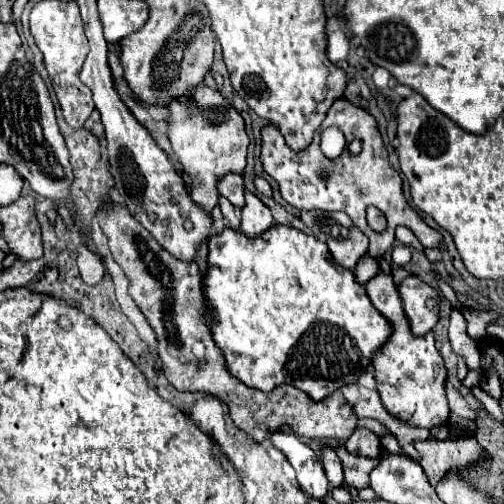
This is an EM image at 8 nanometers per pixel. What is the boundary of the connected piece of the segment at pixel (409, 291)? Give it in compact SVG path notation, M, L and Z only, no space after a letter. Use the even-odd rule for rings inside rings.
M408 275L398 285L398 291L404 303L404 311L410 319L412 333L414 335L430 333L438 323L438 305L440 305L438 291L426 285L416 275Z

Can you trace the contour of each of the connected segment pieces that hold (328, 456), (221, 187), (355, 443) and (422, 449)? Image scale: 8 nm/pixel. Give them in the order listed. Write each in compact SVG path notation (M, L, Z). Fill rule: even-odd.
M322 445L322 455L320 455L322 467L326 471L326 477L332 487L342 487L344 483L344 473L342 473L342 463L336 455L336 449L330 445Z
M230 173L226 175L220 183L218 183L218 191L222 197L226 197L234 207L242 209L244 207L244 179L238 173Z
M356 429L344 445L346 445L348 453L368 457L368 459L376 459L380 455L380 449L382 449L378 435L374 431L368 431L368 429Z
M466 433L450 435L446 441L414 441L414 447L420 453L420 465L432 485L436 485L446 471L466 469L484 455L476 439Z

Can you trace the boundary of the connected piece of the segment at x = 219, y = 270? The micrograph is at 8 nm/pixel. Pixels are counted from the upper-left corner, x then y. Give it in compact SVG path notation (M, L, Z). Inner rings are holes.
M274 225L252 239L240 231L224 229L210 239L208 247L208 275L204 285L208 323L216 345L224 351L230 373L248 387L268 393L278 385L294 385L312 401L322 401L342 385L358 383L374 353L392 335L390 321L374 309L364 285L354 279L352 271L338 267L328 247L312 235Z

